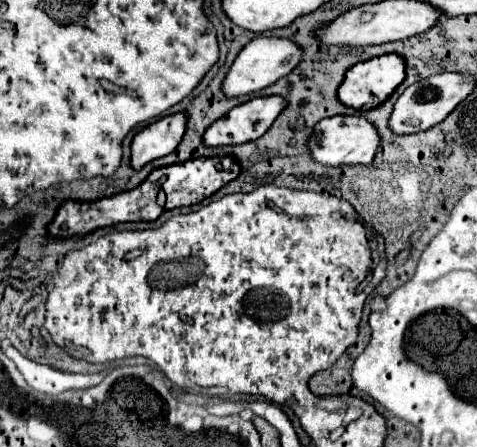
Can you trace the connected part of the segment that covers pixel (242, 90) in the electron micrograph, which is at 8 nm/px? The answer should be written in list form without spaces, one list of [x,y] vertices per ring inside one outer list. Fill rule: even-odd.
[[[254,37],[234,59],[230,71],[226,73],[222,81],[222,93],[226,97],[242,97],[256,93],[272,83],[276,83],[280,77],[288,75],[296,65],[300,63],[300,47],[292,43],[290,39],[278,39],[278,37]]]

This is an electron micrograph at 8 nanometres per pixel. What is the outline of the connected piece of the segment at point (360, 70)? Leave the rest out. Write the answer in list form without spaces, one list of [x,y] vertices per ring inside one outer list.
[[[398,55],[372,57],[346,71],[342,85],[338,87],[338,99],[358,111],[374,109],[384,103],[402,81],[404,61]]]

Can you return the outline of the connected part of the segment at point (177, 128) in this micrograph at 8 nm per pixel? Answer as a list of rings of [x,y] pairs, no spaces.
[[[176,113],[158,119],[156,123],[144,127],[130,145],[130,165],[132,169],[142,169],[146,163],[164,157],[176,149],[186,129],[186,115]]]

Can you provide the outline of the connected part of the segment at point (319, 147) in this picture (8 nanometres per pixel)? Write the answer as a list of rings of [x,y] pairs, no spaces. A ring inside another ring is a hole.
[[[336,115],[336,117],[328,117],[322,119],[316,127],[314,127],[314,137],[316,137],[316,145],[310,149],[312,159],[316,163],[328,165],[328,167],[344,167],[344,165],[370,165],[378,147],[378,133],[374,129],[372,123],[368,123],[362,117],[354,117],[354,115]]]

